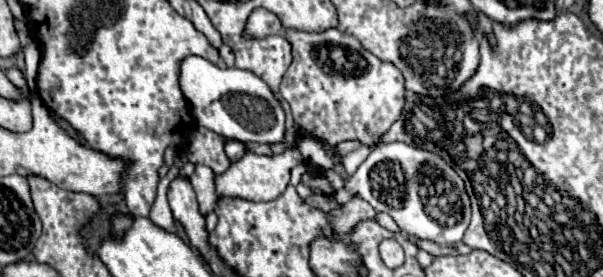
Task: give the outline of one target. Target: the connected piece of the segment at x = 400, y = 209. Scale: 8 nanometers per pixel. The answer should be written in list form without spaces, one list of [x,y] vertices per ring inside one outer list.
[[[303,135],[297,144],[298,150],[308,163],[319,169],[333,169],[342,174],[344,188],[334,192],[338,204],[346,204],[354,198],[354,194],[366,200],[374,210],[388,212],[400,230],[416,236],[420,240],[432,240],[440,246],[450,246],[462,240],[468,224],[470,224],[470,198],[464,188],[464,180],[456,174],[456,170],[438,154],[428,152],[424,148],[416,148],[404,142],[390,142],[372,148],[370,156],[362,162],[362,166],[348,176],[341,163],[334,162],[324,151],[321,141],[310,135]]]

